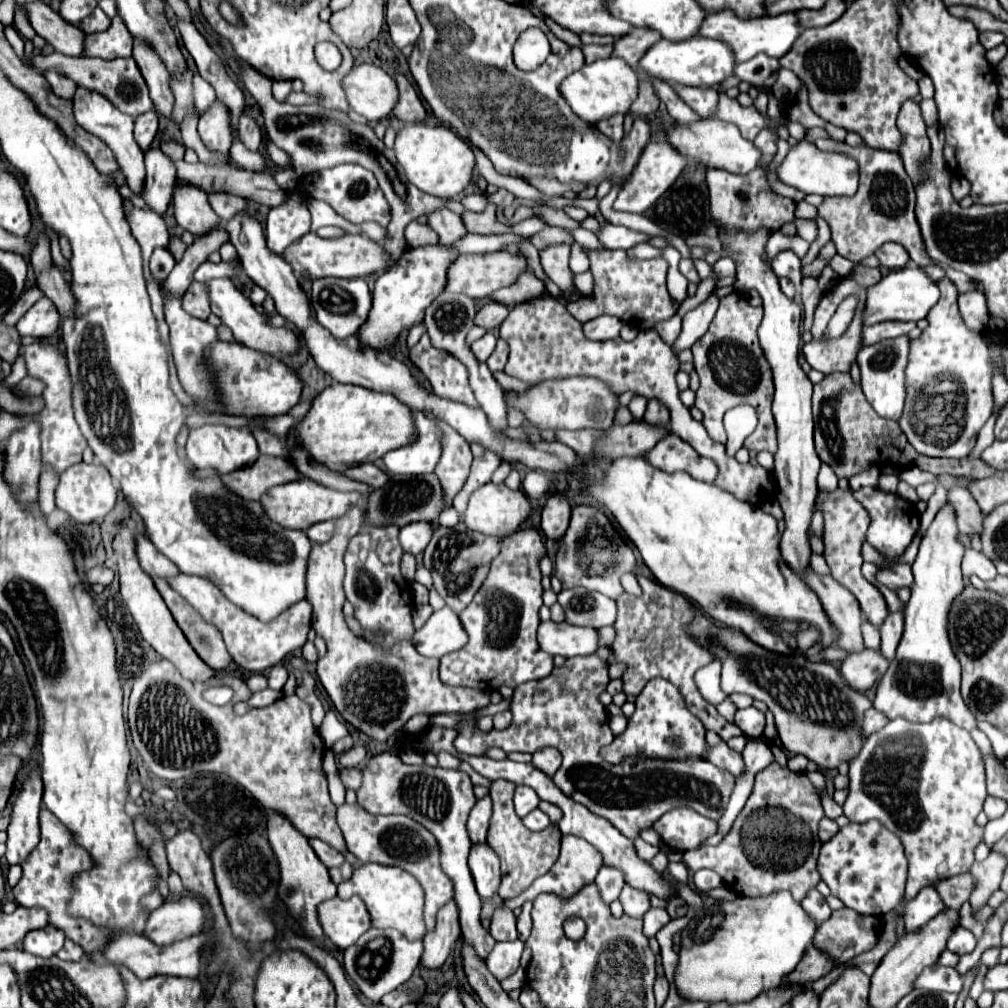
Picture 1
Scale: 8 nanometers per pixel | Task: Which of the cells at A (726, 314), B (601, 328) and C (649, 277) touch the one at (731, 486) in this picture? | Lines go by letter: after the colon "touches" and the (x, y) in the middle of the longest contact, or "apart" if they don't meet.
A: touches (709, 435)
B: touches (595, 339)
C: touches (572, 314)

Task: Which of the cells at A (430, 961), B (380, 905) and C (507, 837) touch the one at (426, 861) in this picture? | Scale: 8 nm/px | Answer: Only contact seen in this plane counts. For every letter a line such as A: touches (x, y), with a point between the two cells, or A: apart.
A: touches (436, 914)
B: touches (414, 877)
C: apart

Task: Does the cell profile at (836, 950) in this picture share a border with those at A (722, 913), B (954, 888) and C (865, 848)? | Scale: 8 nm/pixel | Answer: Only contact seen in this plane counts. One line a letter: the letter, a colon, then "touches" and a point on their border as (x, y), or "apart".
A: touches (814, 934)
B: apart
C: touches (861, 913)

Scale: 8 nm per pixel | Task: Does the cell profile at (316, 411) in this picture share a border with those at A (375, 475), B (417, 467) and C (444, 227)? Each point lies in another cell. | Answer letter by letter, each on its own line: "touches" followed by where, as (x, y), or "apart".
A: touches (360, 464)
B: touches (405, 445)
C: apart

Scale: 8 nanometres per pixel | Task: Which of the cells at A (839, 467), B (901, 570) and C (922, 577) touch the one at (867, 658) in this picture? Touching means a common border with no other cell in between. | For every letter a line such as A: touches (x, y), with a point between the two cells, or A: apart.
A: apart
B: apart
C: touches (883, 675)

